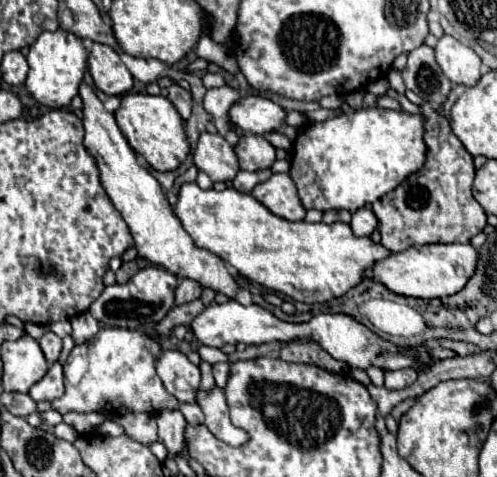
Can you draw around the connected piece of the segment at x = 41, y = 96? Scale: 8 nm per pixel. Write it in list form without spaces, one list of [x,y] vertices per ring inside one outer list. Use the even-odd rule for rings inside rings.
[[[44,31],[28,49],[26,61],[30,65],[28,77],[24,81],[28,93],[44,107],[48,109],[66,109],[74,95],[78,95],[78,85],[84,77],[86,69],[86,51],[82,47],[82,41],[68,33],[68,31]]]

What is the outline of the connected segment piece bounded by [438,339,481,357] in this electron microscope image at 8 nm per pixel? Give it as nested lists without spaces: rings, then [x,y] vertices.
[[[440,339],[438,340],[438,343],[440,346],[452,349],[454,352],[456,352],[456,354],[463,357],[481,352],[481,350],[477,346],[470,343],[452,341],[449,339]]]

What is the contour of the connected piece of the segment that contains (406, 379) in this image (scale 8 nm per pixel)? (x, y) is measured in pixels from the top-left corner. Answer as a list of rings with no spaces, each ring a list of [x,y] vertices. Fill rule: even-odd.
[[[414,369],[386,371],[384,375],[386,375],[386,383],[384,383],[384,385],[388,387],[388,389],[406,389],[406,387],[410,387],[410,385],[416,381],[416,377],[418,377],[418,373],[416,373]]]

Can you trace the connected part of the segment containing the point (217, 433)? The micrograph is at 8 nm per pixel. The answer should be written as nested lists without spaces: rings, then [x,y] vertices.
[[[214,387],[210,391],[204,391],[204,389],[198,389],[196,393],[196,403],[200,405],[204,417],[206,417],[206,427],[210,429],[210,433],[214,437],[218,437],[220,441],[228,443],[228,445],[242,445],[246,443],[248,435],[234,427],[230,423],[230,417],[228,417],[228,405],[226,405],[226,395],[222,389]]]

